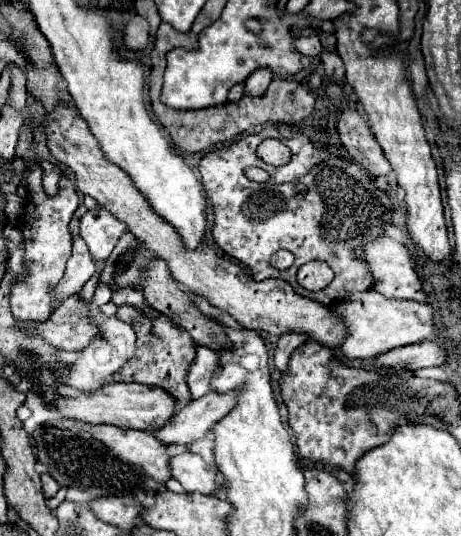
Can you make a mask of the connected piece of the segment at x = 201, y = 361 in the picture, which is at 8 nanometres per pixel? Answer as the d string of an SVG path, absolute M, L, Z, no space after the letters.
M203 346L197 348L197 356L191 362L191 370L187 374L187 386L189 386L189 394L191 398L199 398L205 396L207 392L211 392L211 376L219 366L219 358L213 350L207 350Z

